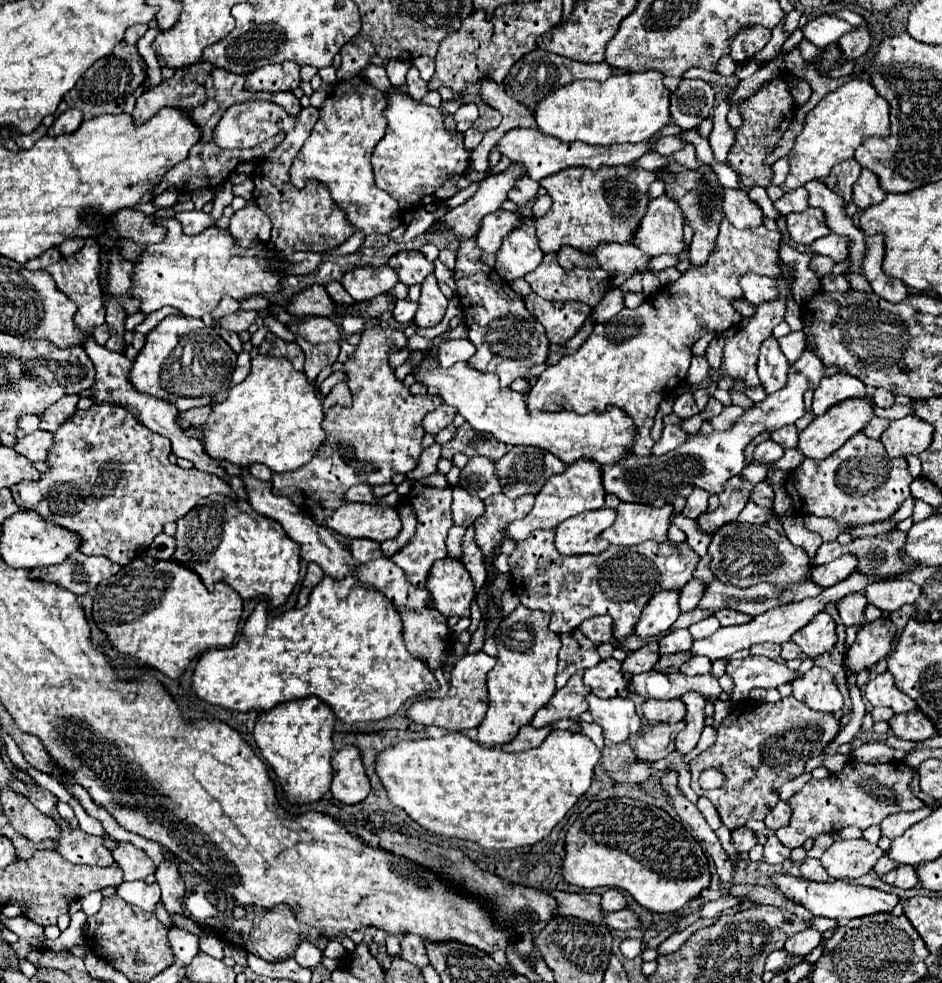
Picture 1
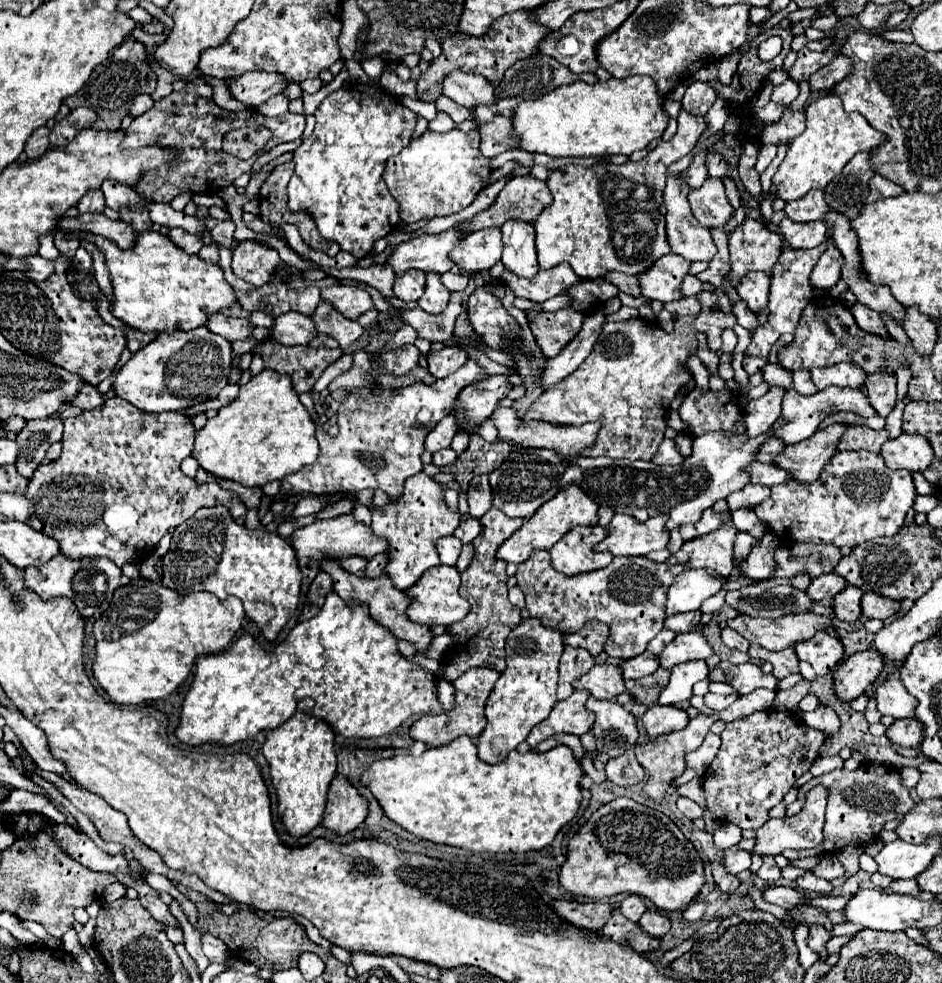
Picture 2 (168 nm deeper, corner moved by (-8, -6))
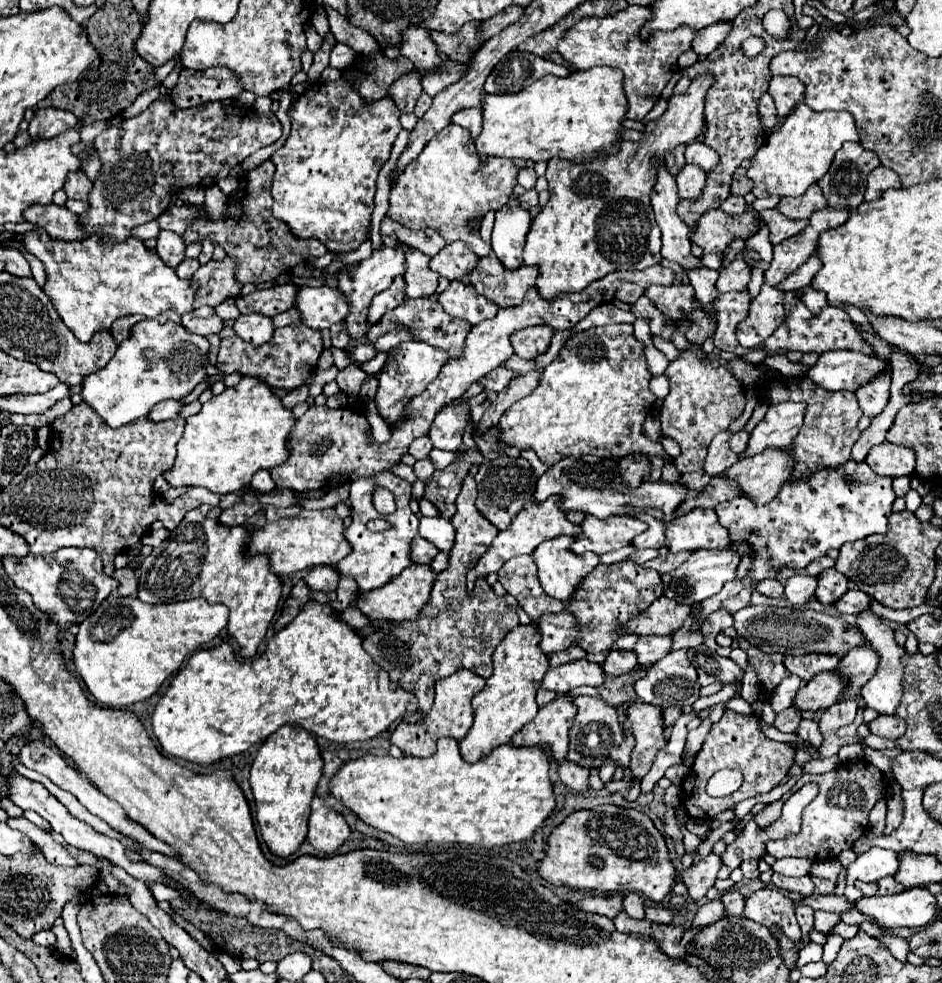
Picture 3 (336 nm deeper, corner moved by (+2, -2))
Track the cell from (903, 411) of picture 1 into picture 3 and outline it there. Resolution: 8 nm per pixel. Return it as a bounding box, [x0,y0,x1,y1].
[741,401,803,457]

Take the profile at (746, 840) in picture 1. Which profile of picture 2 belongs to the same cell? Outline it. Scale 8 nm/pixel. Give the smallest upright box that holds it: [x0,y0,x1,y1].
[725,845,751,875]

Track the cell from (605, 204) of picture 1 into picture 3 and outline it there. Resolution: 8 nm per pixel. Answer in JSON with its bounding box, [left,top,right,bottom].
[523,75,713,299]

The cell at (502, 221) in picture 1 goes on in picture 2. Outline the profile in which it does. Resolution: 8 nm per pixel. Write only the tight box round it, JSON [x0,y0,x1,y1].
[451,229,503,271]

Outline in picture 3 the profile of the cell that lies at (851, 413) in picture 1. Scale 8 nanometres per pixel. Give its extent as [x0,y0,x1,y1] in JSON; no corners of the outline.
[725,449,789,505]

